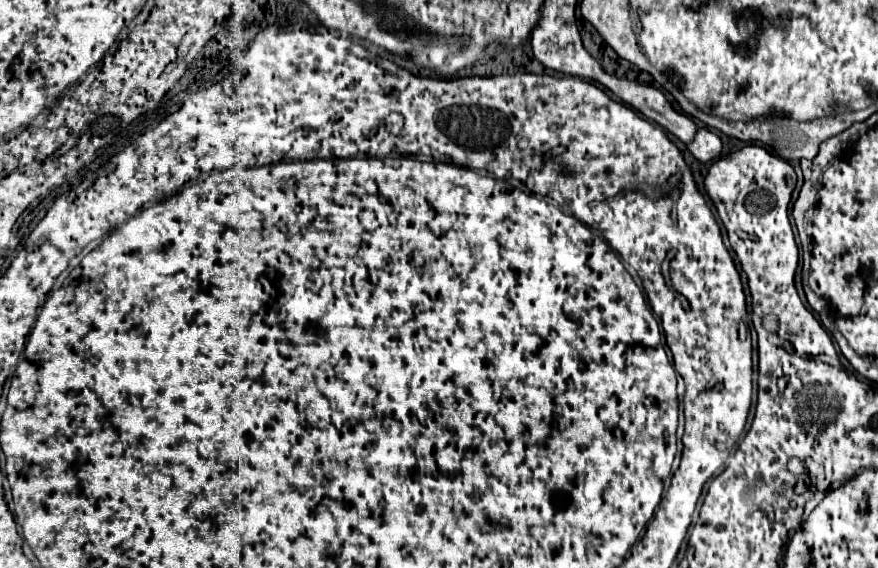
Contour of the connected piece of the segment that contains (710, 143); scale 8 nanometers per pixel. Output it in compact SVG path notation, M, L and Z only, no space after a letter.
M701 128L695 136L695 140L691 144L687 144L687 148L693 152L693 156L699 162L711 162L711 160L719 158L719 154L723 150L723 142L715 132Z

